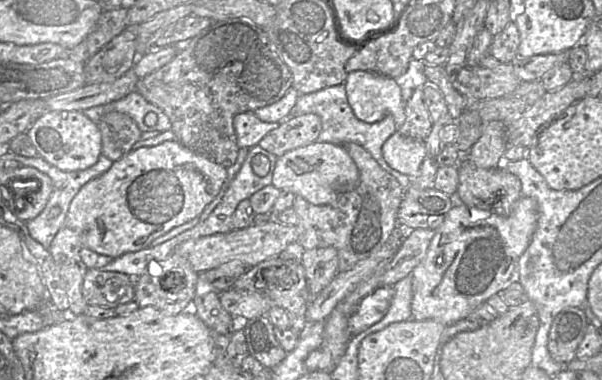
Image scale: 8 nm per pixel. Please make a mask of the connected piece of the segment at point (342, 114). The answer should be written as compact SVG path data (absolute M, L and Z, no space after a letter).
M345 83L336 86L324 88L311 94L300 95L293 109L284 120L288 121L294 117L305 114L316 114L322 122L322 131L317 138L317 142L331 143L335 145L345 145L347 143L357 143L364 147L380 167L392 175L403 189L407 189L411 180L408 176L392 169L384 160L382 155L382 146L386 140L398 132L394 118L387 115L381 121L375 123L366 123L359 120L353 113L347 99Z

